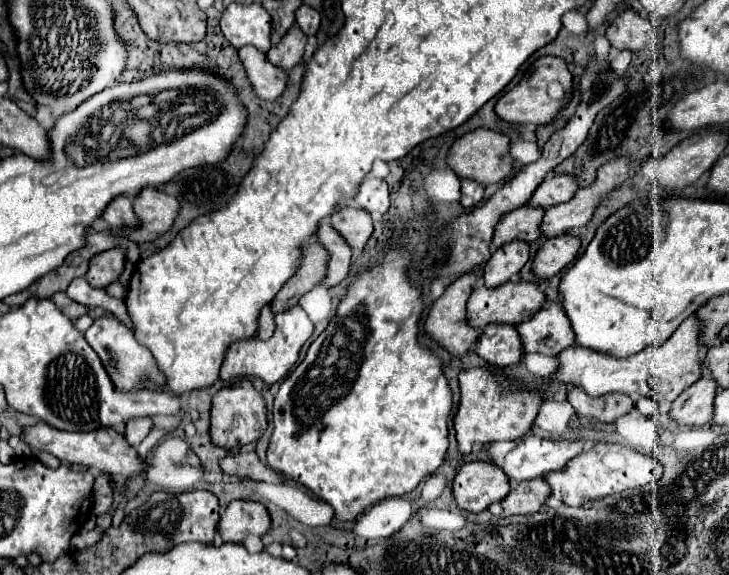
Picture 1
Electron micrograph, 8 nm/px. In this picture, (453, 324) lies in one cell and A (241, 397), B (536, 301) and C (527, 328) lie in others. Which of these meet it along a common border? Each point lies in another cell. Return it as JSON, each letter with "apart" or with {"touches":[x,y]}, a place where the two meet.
{"A":"apart","B":{"touches":[466,318]},"C":"apart"}

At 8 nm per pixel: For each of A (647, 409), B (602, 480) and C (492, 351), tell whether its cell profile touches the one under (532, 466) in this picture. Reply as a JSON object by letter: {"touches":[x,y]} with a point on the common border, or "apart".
{"A":"apart","B":{"touches":[565,463]},"C":"apart"}

